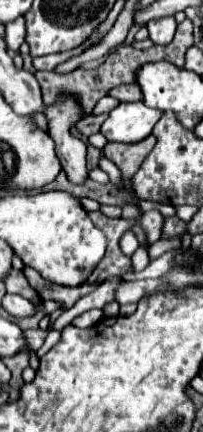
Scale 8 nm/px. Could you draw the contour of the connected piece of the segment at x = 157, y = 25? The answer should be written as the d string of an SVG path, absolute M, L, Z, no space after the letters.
M172 16L150 20L146 24L146 28L148 28L150 40L154 44L168 44L174 38L174 32L176 32L176 20Z

